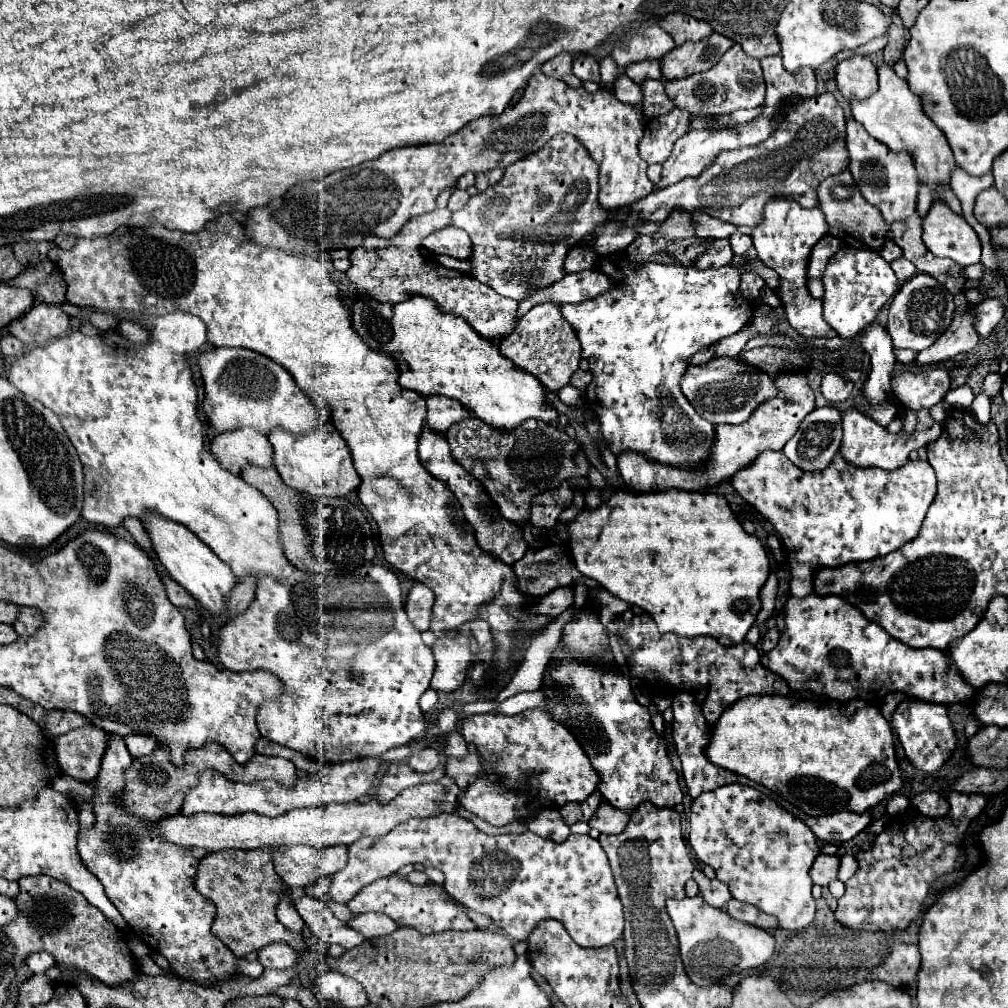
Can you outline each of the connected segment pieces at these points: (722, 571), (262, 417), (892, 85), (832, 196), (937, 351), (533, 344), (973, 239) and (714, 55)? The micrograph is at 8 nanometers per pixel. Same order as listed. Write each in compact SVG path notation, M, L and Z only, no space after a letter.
M669 489L669 491L659 491L659 493L651 493L651 495L635 495L635 491L615 491L607 503L599 505L597 509L583 509L573 521L569 523L557 523L557 529L553 529L549 533L551 543L567 543L567 551L571 551L571 561L575 563L577 571L581 571L585 577L597 581L603 589L607 589L611 595L641 607L643 611L647 611L661 633L677 633L681 637L699 637L699 635L709 635L713 639L717 639L723 645L739 645L743 643L747 631L751 629L761 603L759 603L759 589L763 587L767 575L769 575L769 555L763 549L761 541L755 535L745 533L745 529L741 527L739 517L731 511L729 503L709 491L681 491L681 489Z
M209 349L197 359L205 381L203 411L217 433L255 427L269 433L273 427L283 427L291 433L305 433L329 419L329 413L307 401L305 393L295 385L293 377L275 365L271 359L249 349Z
M881 65L877 69L879 75L879 91L873 93L865 101L851 101L851 115L867 129L867 133L877 139L879 143L885 143L895 153L909 153L913 157L919 183L927 185L933 193L937 193L937 187L951 187L951 173L957 169L957 163L951 155L951 147L947 143L947 137L943 131L939 131L931 117L923 111L923 101L909 91L907 79L901 79L895 75L891 65Z
M847 169L841 171L839 175L831 175L823 179L823 183L819 183L817 187L817 197L819 197L819 209L825 213L825 219L831 227L837 227L845 235L869 245L871 249L883 247L887 225L883 217L879 217L879 211L863 199L863 195L859 193L859 187L855 187L855 181Z
M969 313L957 315L949 329L941 335L941 339L931 345L927 351L921 351L917 357L917 365L931 365L947 361L959 353L967 353L977 345L979 337L973 329L973 319Z
M545 303L527 311L523 319L519 319L515 331L501 341L499 349L517 367L535 375L549 391L555 391L555 393L561 387L569 385L581 361L581 343L575 331L571 329L571 325L563 319L559 307L553 303Z
M935 201L923 219L923 241L933 255L949 257L963 267L981 261L981 241L977 233L943 201Z
M713 33L709 39L701 39L697 43L687 41L681 47L675 47L661 59L663 79L673 81L681 77L689 77L695 73L703 73L719 63L723 53L731 47L731 39Z

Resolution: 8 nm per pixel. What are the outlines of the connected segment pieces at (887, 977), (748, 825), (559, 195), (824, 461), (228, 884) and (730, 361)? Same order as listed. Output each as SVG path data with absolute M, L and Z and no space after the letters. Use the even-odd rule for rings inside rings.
M895 945L881 967L875 967L871 979L891 983L895 987L909 987L921 967L919 949L915 945Z
M723 785L715 791L707 791L693 799L691 815L689 815L689 837L691 849L695 851L697 859L705 865L711 865L717 873L717 879L723 881L733 899L751 903L759 907L767 915L775 915L779 925L789 931L805 929L815 917L815 899L811 897L813 881L809 877L811 865L819 853L817 839L813 831L771 797L763 795L761 791L747 787L747 785Z
M565 133L547 141L545 147L537 153L507 167L499 183L479 193L477 197L471 197L469 203L461 211L455 211L451 217L451 223L465 229L473 241L471 265L475 279L487 283L493 291L499 291L499 295L515 301L521 301L529 293L563 279L563 261L569 249L577 243L577 239L583 239L593 231L595 225L609 217L609 211L601 209L597 201L597 179L597 163L575 137Z
M833 405L817 407L801 421L797 433L783 447L783 453L791 463L795 463L803 471L823 471L833 463L835 455L839 453L841 437L843 437L843 411Z
M275 848L253 849L239 851L227 849L219 853L209 853L201 859L195 887L201 895L211 899L217 907L217 917L213 921L211 931L237 955L249 955L259 951L271 943L287 943L295 951L305 951L303 937L285 925L281 925L275 917L275 907L279 903L279 893L285 887L281 877L273 869L273 854ZM209 873L209 875L205 875Z
M717 357L705 365L689 365L681 389L695 411L713 425L745 423L761 403L777 395L773 379L757 367L753 371L753 367L739 361L739 357Z

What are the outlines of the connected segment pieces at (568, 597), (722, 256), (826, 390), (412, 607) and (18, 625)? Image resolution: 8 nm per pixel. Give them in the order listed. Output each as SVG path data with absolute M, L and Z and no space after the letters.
M571 587L555 589L549 595L545 595L539 603L535 603L535 607L539 609L537 613L541 613L541 615L557 617L565 609L571 609L573 607L573 589Z
M719 239L719 241L713 241L713 247L699 257L695 267L699 267L701 271L703 269L719 269L719 267L729 265L731 259L733 259L733 251L729 245L729 239Z
M827 373L821 381L821 393L829 403L839 405L853 397L855 383L847 383L847 379L843 379L839 373Z
M433 597L427 601L427 603L421 603L421 601L409 601L405 603L405 611L411 619L411 623L415 625L415 629L419 631L427 631L431 627L431 619L433 619Z
M19 607L19 615L15 621L15 631L21 637L33 635L43 625L43 613L35 607Z

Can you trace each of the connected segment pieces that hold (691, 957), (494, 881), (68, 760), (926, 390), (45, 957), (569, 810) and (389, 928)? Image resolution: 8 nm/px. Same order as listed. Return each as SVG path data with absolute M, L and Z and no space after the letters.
M701 895L685 897L681 901L669 899L667 911L677 931L685 973L699 987L711 987L729 975L759 967L773 955L775 941L767 931L729 917L725 911L707 905Z
M439 813L433 815L431 819L407 819L407 823L401 823L399 827L395 827L395 831L389 831L383 839L377 841L373 839L355 841L349 847L347 867L331 875L333 883L327 891L327 897L339 903L347 903L361 887L381 877L393 875L399 867L409 863L415 865L417 861L425 867L435 867L443 871L447 893L453 899L471 907L473 911L491 917L491 921L495 925L500 925L503 933L513 941L523 941L525 935L541 919L561 921L571 938L581 947L603 947L623 935L623 921L625 921L623 905L617 897L617 887L613 883L605 851L599 847L597 839L591 839L589 835L571 833L565 843L551 843L551 839L543 839L529 831L519 835L513 833L485 835L483 831L475 829L471 821L449 813Z
M95 725L73 729L55 739L55 755L65 775L89 783L101 769L101 757L107 751L109 733Z
M933 368L925 373L903 373L891 383L895 397L909 409L929 409L939 403L950 389L950 377L944 368Z
M35 953L35 955L29 955L25 963L27 963L27 967L31 969L31 973L41 975L41 973L45 973L55 961L53 961L53 957L51 957L49 953Z
M595 791L591 797L587 797L583 803L567 803L563 807L563 819L567 825L575 825L575 823L581 823L581 821L589 821L591 815L595 813L595 809L599 807L601 803L601 795L599 791Z
M361 913L361 915L353 915L347 925L355 931L359 931L365 939L373 939L373 937L381 937L381 935L389 935L397 929L397 923L391 921L387 915L383 913Z

